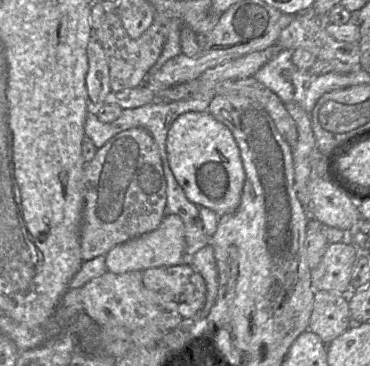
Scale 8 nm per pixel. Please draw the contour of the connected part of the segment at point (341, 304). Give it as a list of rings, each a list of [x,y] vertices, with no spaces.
[[[326,290],[314,292],[308,329],[317,334],[324,344],[329,344],[352,324],[344,297]]]

